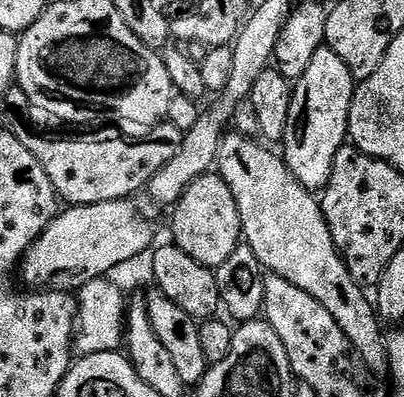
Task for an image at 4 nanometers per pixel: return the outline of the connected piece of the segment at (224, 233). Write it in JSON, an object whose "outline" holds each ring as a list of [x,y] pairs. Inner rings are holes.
{"outline":[[[208,172],[200,176],[179,197],[173,213],[175,215],[171,218],[171,230],[175,233],[174,245],[189,252],[189,256],[193,256],[193,260],[197,260],[202,266],[216,268],[237,251],[243,238],[241,216],[237,212],[237,200],[233,200],[233,192],[229,192],[225,180],[218,173]]]}

